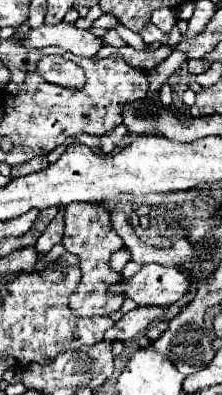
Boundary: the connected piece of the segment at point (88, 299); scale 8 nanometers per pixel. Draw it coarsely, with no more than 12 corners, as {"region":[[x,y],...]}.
{"region":[[68,205],[64,247],[80,257],[74,315],[122,307],[108,259],[124,241],[100,205]]}

